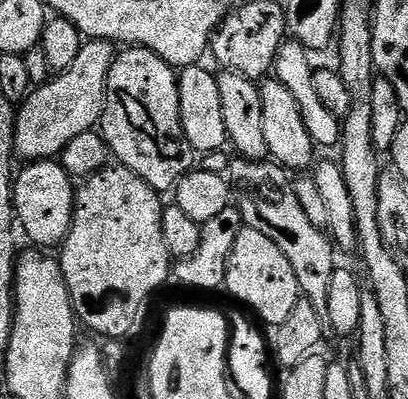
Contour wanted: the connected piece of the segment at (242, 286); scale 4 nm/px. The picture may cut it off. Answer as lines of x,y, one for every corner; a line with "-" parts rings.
248,226
243,227
241,236
237,236
236,242
233,243
233,256
229,256
227,265
225,290
237,301
244,302
261,321
268,322
268,327
271,328
285,324
285,320
289,320
289,312
293,312
293,308
301,300
297,276
293,276
293,268
289,265
289,260
285,260
285,252
281,252
281,248
277,248
277,244
269,240
269,236
264,236
263,233
257,232
257,228

